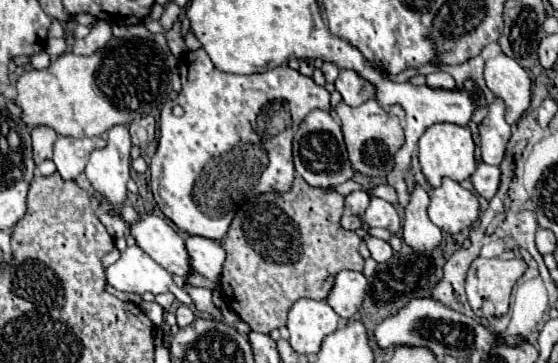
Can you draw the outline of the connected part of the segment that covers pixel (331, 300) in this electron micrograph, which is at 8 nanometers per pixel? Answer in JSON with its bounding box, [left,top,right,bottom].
[326,270,366,320]

